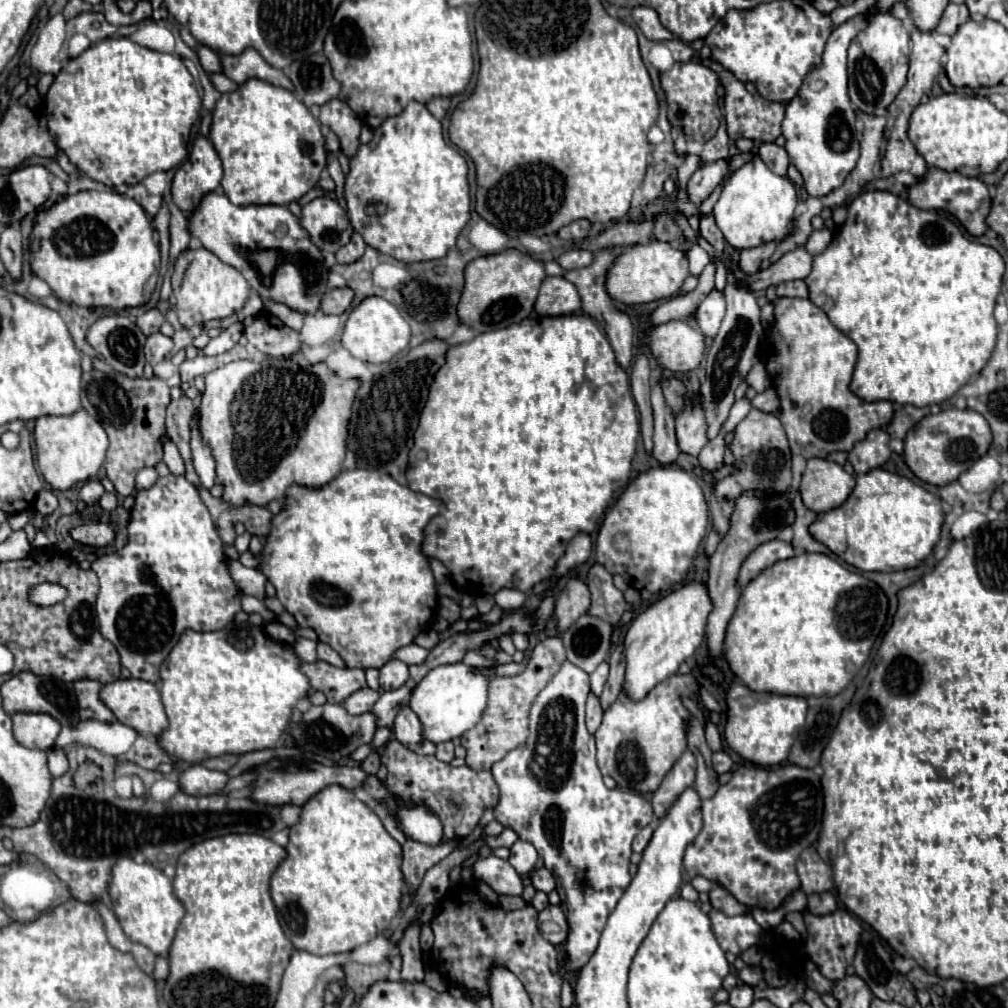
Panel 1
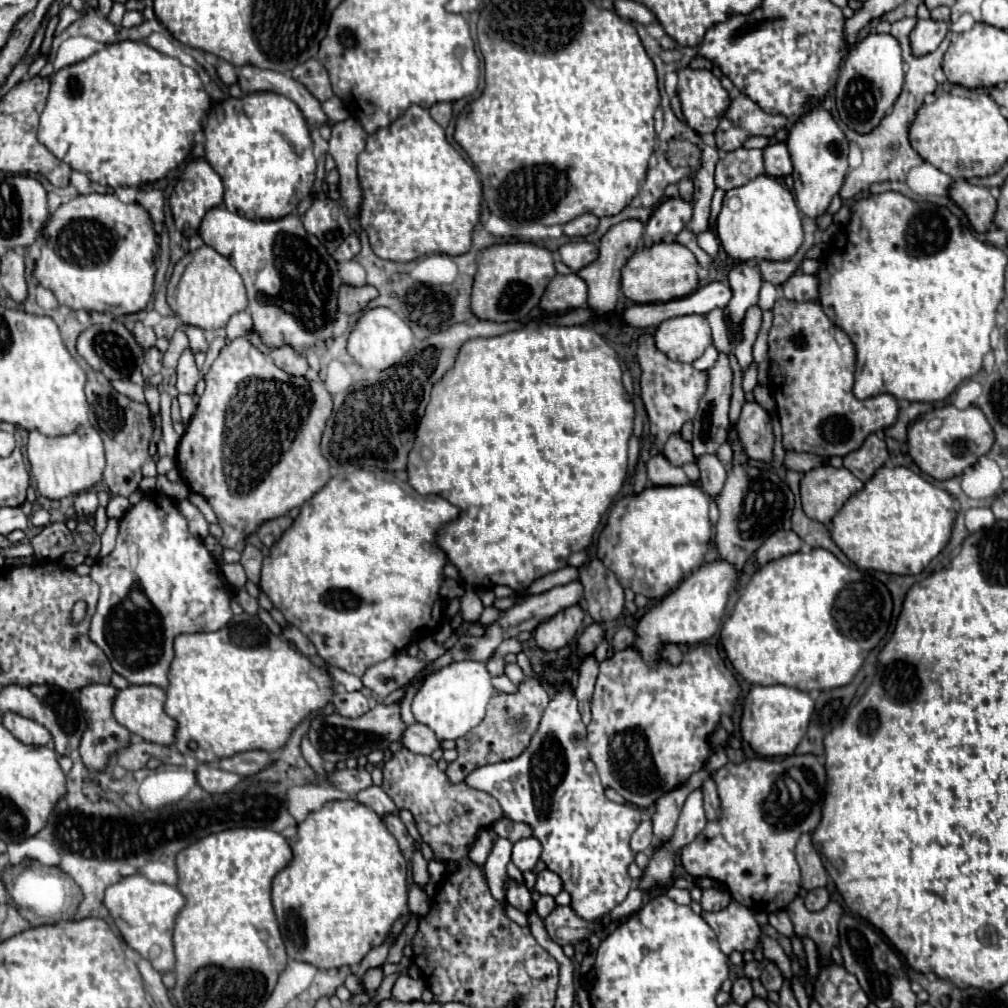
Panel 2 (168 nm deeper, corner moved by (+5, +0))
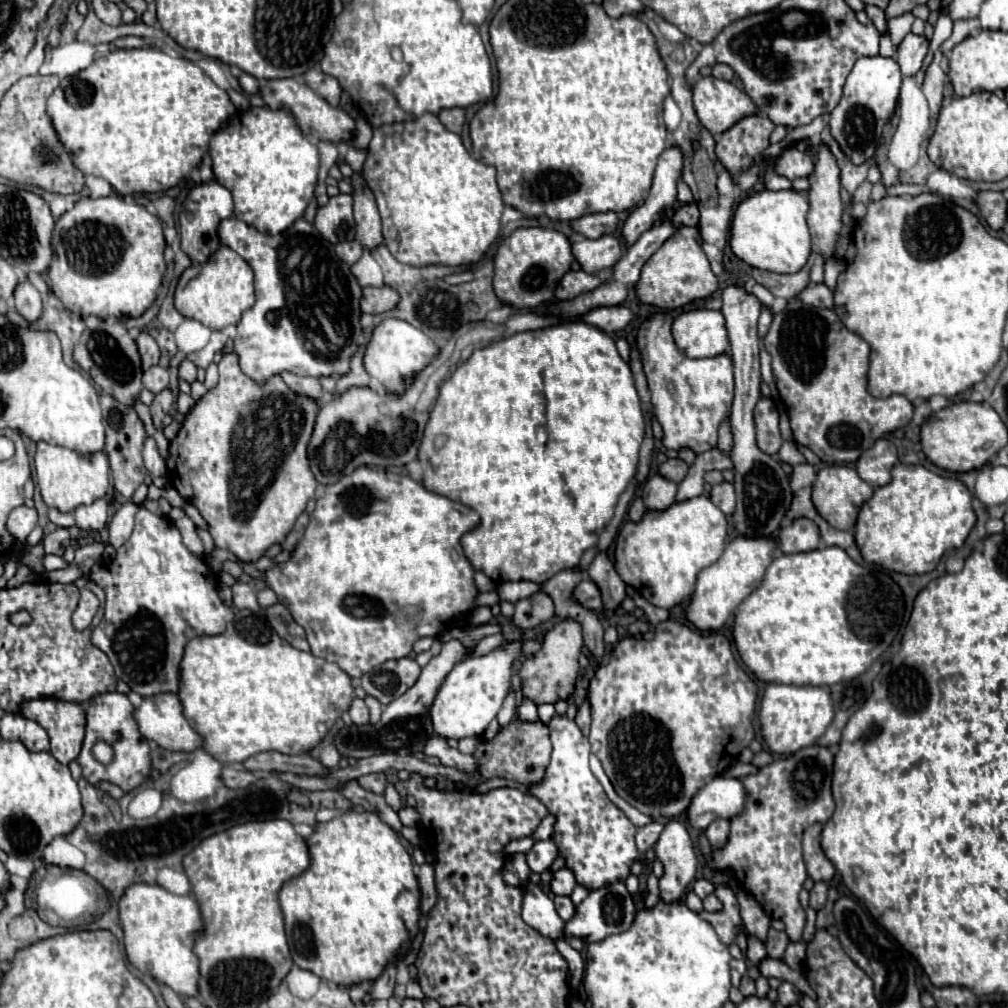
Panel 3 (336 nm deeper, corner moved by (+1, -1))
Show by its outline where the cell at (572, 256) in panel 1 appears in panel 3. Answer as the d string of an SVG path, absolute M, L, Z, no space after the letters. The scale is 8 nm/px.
M604 235L600 239L582 239L572 243L572 255L586 273L600 273L614 267L622 257L622 247L618 237Z

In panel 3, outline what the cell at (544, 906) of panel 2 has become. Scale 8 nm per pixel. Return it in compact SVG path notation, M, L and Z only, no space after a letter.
M556 897L556 899L554 899L554 905L556 905L556 913L558 913L564 921L568 921L568 919L574 915L574 905L572 905L570 897Z

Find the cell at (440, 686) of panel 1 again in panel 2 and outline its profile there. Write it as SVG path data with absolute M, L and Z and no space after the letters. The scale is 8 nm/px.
M452 662L450 666L444 666L426 678L424 686L412 700L412 714L420 724L432 728L438 740L458 740L466 736L474 726L478 726L478 722L482 722L492 694L494 686L486 670L486 662Z

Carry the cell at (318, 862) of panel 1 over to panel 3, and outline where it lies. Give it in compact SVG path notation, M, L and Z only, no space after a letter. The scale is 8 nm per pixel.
M350 809L328 823L318 823L306 843L310 867L286 881L280 889L280 907L292 959L298 967L338 985L372 981L382 973L386 963L398 959L402 947L410 947L410 941L418 931L420 891L412 871L412 857L400 843L398 833L386 827L372 811Z

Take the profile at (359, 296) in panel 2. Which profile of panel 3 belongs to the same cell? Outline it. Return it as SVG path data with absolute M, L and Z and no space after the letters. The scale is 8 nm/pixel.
M364 287L360 299L362 313L384 313L396 307L398 293L390 287Z

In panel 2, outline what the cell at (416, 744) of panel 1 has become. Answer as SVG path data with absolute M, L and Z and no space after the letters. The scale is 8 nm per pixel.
M414 724L408 726L404 736L402 736L402 744L414 752L414 754L432 754L436 748L440 748L438 738L434 736L434 732L424 726L424 724Z

